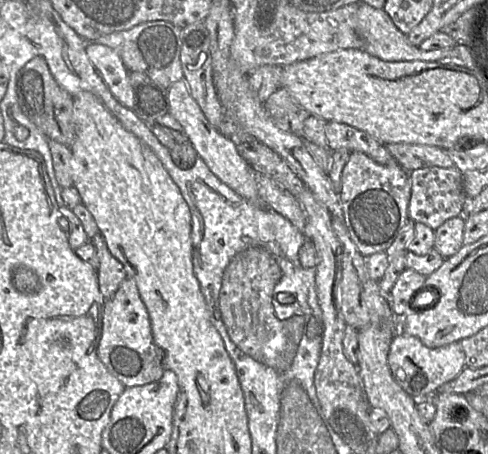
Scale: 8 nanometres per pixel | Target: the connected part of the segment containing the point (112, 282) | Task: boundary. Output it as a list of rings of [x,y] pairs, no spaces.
[[[100,233],[94,235],[89,242],[95,246],[99,258],[97,278],[100,292],[105,300],[110,299],[127,278],[127,272],[123,264],[110,253]]]

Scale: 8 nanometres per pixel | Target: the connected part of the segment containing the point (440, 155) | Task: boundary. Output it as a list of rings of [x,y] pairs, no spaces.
[[[404,143],[387,144],[385,147],[398,165],[407,172],[425,167],[454,166],[446,150],[439,147]]]

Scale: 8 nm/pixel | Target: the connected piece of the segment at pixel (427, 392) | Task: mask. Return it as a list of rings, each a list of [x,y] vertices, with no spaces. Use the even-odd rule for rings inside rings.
[[[398,332],[393,336],[390,344],[388,365],[398,385],[417,402],[430,399],[443,384],[460,374],[465,368],[465,353],[460,341],[442,347],[429,348],[419,338]]]

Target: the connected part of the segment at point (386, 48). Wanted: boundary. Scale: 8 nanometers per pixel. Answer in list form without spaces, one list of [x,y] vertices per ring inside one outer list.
[[[358,2],[356,33],[363,40],[363,49],[384,61],[440,61],[447,49],[423,51],[412,45],[383,9]]]

